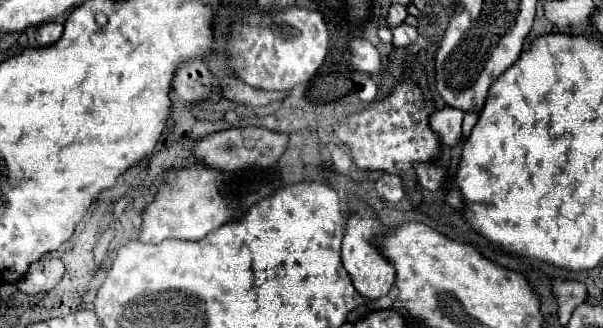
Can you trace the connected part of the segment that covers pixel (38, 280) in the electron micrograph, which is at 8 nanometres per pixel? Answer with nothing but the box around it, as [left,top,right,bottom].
[16,258,64,296]

